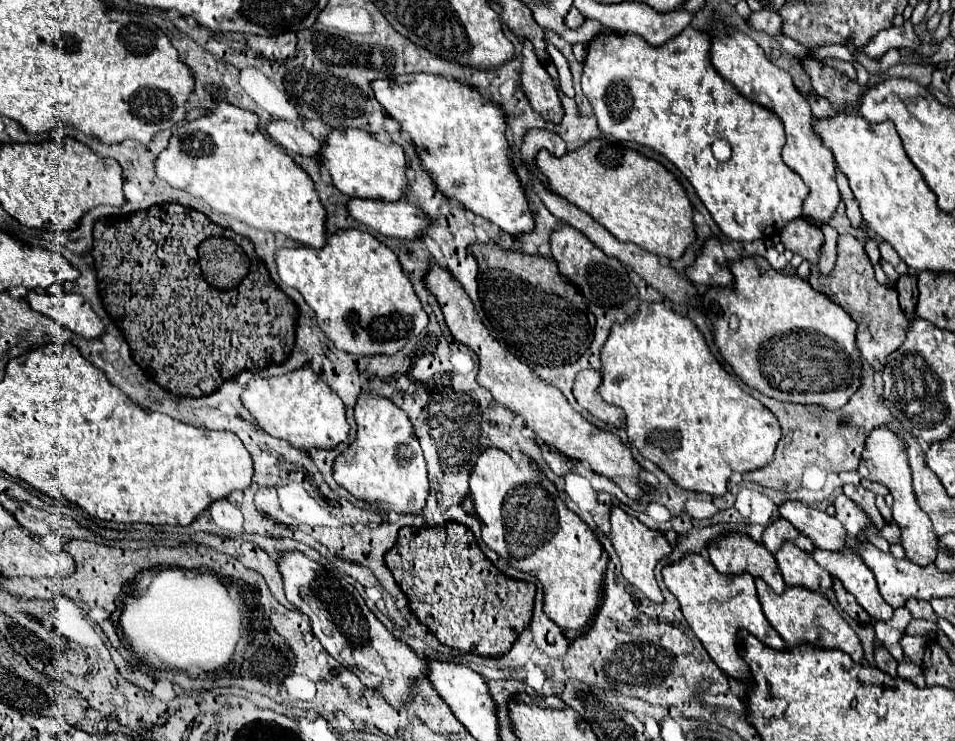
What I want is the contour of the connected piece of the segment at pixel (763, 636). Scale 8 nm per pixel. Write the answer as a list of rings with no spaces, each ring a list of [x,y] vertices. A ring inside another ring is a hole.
[[[691,553],[685,559],[667,565],[663,569],[663,579],[665,579],[669,591],[681,603],[685,621],[689,623],[693,633],[703,643],[709,657],[715,661],[715,665],[727,677],[743,681],[745,685],[753,683],[753,679],[749,675],[749,665],[743,661],[743,657],[737,651],[737,633],[741,629],[747,629],[751,635],[755,635],[767,647],[787,649],[785,641],[767,623],[767,619],[761,611],[757,593],[755,593],[755,581],[749,573],[741,573],[741,575],[717,573],[717,569],[707,559]]]

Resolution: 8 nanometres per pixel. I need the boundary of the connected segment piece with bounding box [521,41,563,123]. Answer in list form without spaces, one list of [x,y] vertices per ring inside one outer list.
[[[523,41],[523,71],[521,71],[521,85],[525,97],[529,99],[531,107],[543,115],[551,123],[561,123],[563,119],[563,105],[559,99],[557,85],[553,89],[553,79],[539,63],[533,45]]]

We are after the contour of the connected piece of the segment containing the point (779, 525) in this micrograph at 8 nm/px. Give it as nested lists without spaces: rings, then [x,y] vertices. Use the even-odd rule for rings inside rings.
[[[777,519],[777,521],[773,521],[765,529],[765,533],[763,533],[763,545],[771,553],[777,553],[785,541],[791,541],[793,545],[797,545],[799,549],[803,549],[807,553],[813,553],[815,551],[815,545],[813,545],[813,541],[807,535],[801,535],[789,521]]]

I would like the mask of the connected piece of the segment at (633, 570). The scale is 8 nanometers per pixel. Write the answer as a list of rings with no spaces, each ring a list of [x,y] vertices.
[[[613,507],[611,511],[611,531],[609,531],[609,539],[621,559],[623,565],[623,577],[635,585],[639,591],[643,591],[651,601],[655,603],[663,603],[663,593],[655,581],[655,565],[663,559],[669,557],[669,553],[673,551],[673,547],[669,545],[669,541],[665,539],[663,533],[653,531],[649,527],[645,527],[637,517],[625,513],[619,507]]]

